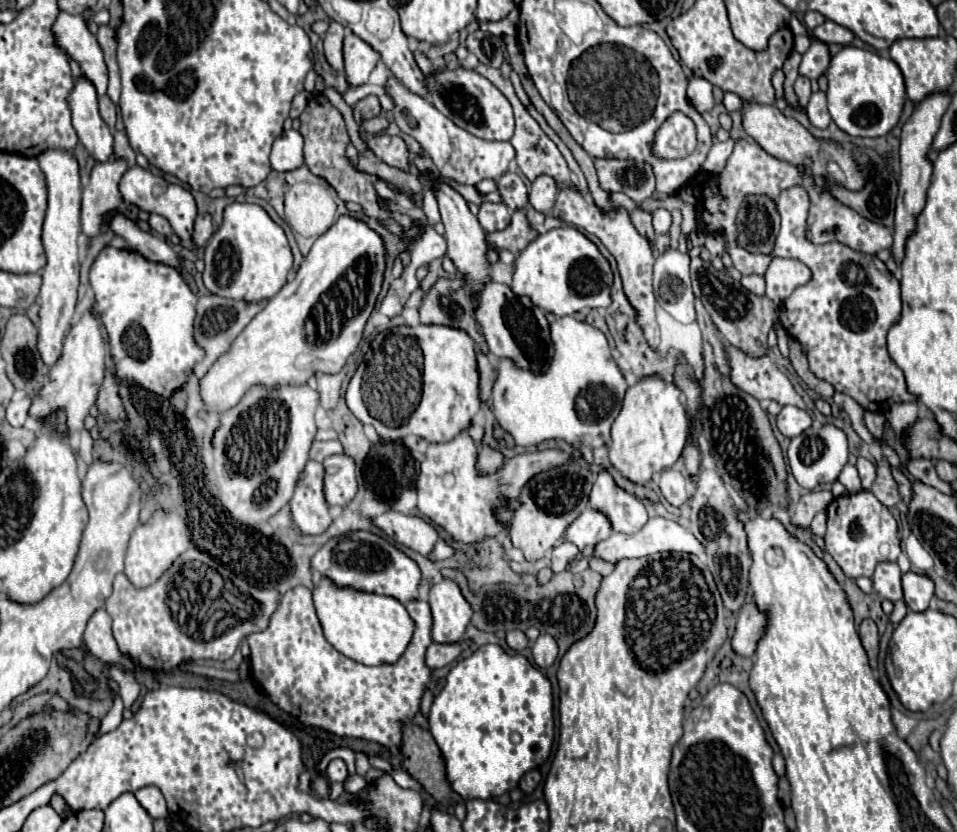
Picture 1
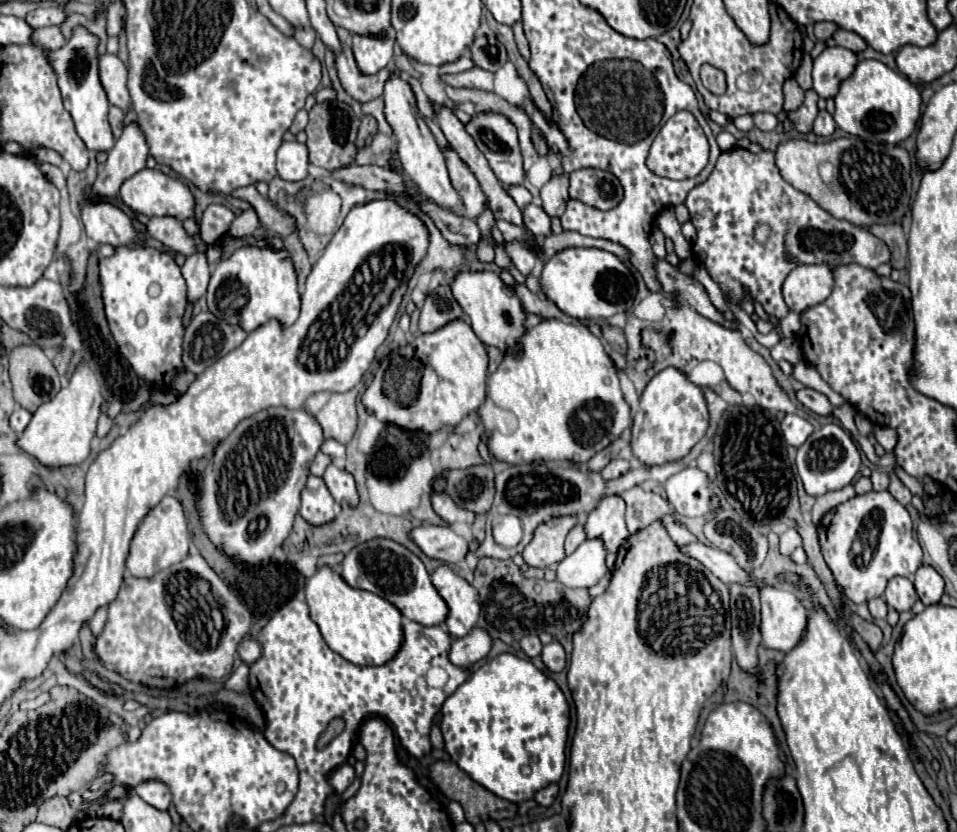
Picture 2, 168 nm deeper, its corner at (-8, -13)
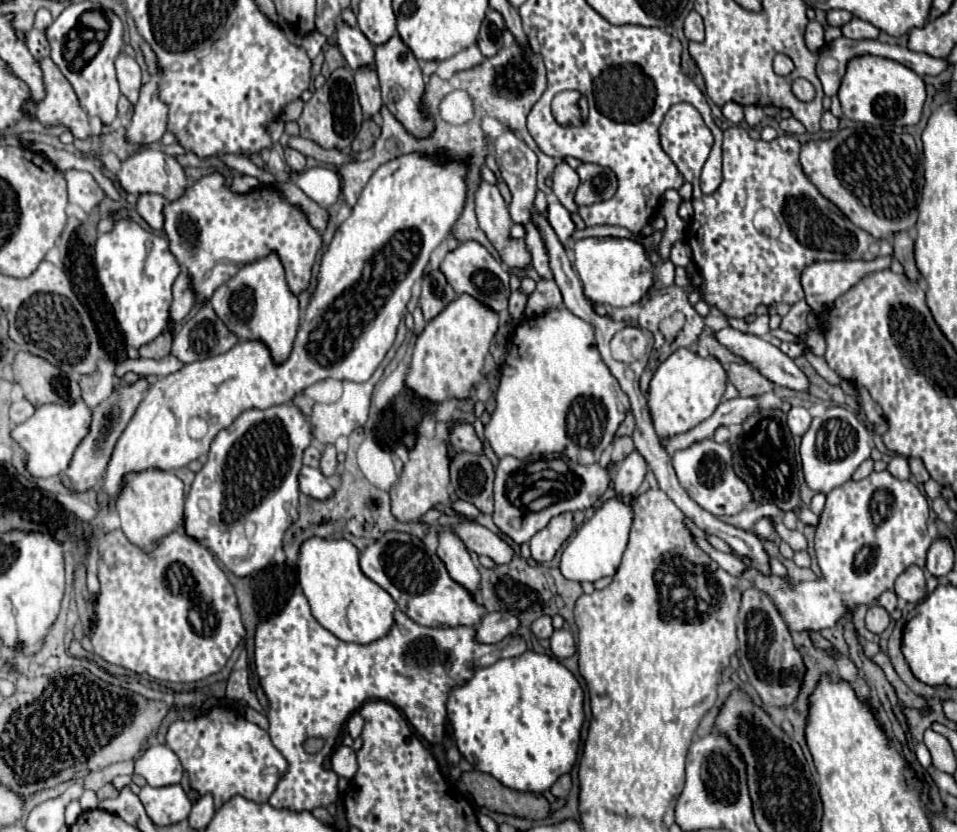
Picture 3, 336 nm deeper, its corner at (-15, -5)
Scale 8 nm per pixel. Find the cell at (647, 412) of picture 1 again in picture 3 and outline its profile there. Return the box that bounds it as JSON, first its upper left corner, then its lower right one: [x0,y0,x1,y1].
[649,349,727,437]

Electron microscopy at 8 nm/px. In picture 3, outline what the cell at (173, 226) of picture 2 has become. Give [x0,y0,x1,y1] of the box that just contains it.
[135,193,165,231]

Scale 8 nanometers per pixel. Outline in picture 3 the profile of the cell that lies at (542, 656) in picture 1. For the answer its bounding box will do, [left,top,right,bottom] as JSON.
[551,629,575,659]

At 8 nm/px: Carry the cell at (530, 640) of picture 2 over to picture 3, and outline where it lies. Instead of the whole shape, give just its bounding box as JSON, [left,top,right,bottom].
[531,615,553,639]

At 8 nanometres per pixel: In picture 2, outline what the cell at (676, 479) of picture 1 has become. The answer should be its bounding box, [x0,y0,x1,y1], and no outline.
[664,469,710,517]

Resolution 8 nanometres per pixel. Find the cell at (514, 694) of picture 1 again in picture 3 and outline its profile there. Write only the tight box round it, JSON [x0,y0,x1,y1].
[447,651,583,793]

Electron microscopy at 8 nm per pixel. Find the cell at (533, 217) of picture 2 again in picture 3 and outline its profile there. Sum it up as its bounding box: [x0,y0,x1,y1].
[549,203,575,247]

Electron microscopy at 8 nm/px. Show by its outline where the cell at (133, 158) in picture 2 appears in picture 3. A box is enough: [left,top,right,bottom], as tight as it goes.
[127,81,169,145]

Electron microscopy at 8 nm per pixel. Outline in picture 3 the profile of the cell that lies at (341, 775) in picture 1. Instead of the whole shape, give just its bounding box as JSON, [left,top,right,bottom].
[331,745,357,779]

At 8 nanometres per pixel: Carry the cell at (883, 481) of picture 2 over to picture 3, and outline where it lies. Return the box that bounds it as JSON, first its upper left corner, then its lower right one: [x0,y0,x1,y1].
[887,455,913,479]

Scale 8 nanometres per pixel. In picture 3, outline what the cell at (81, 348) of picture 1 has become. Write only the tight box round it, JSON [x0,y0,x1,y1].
[11,401,91,477]

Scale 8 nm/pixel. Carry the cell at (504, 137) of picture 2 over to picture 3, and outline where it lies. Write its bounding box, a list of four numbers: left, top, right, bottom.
[495,133,537,223]

